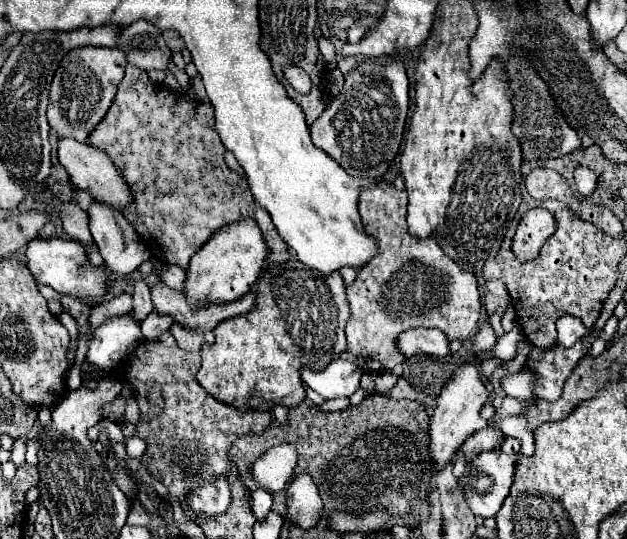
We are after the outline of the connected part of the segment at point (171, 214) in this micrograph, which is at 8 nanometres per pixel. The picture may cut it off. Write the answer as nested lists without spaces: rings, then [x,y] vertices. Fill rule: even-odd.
[[[128,65],[106,117],[88,135],[88,143],[110,155],[130,187],[134,205],[124,215],[154,257],[186,269],[190,257],[216,229],[248,217],[258,223],[270,249],[264,263],[264,271],[268,271],[288,261],[288,247],[278,237],[268,211],[250,195],[246,179],[228,169],[224,161],[226,147],[218,141],[212,125],[214,111],[210,103],[186,101],[182,93],[158,87],[142,69]]]

